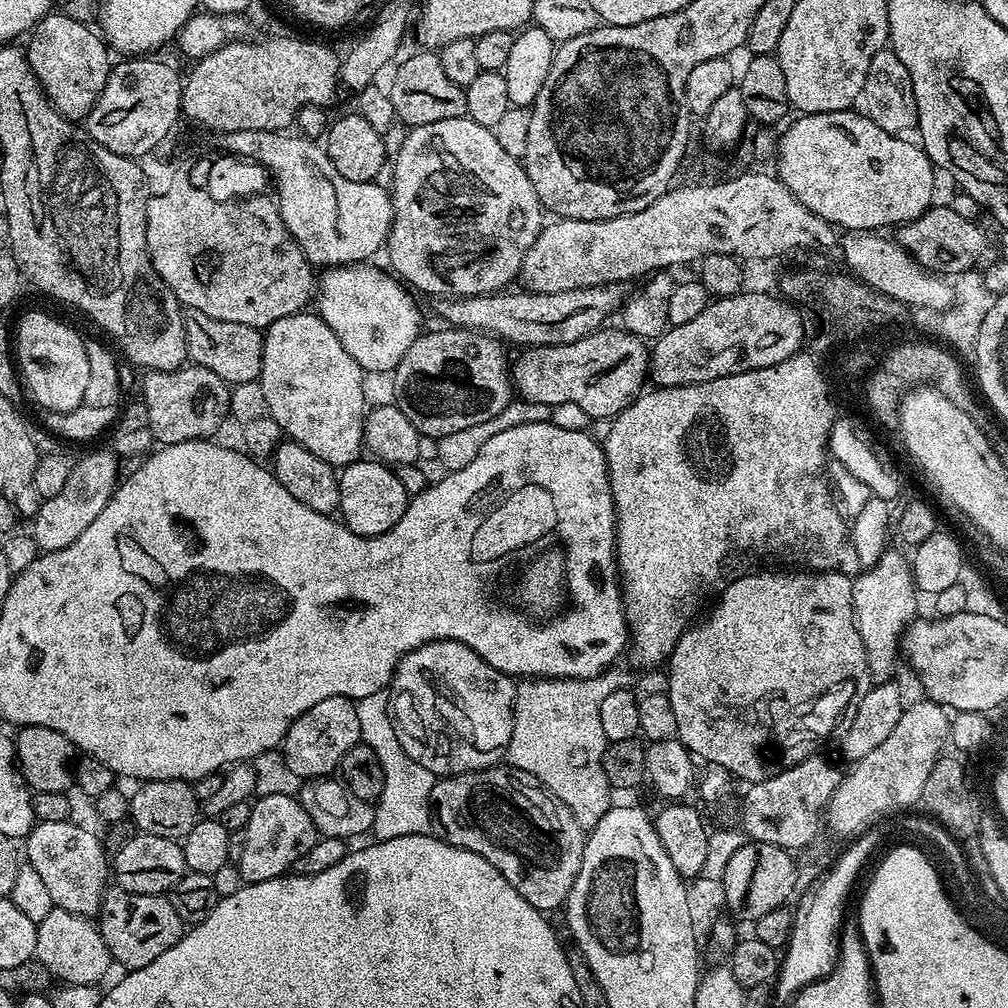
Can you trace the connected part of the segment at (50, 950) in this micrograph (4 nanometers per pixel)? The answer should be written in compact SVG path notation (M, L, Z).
M53 906L50 914L42 918L42 922L36 925L36 955L42 966L57 981L64 984L94 984L99 985L100 979L108 972L108 967L113 967L112 955L108 953L106 942L102 938L99 927L89 917L70 914L70 910L62 910Z

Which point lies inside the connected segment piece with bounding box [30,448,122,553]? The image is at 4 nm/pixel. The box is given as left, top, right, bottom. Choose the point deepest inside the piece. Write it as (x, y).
(93, 480)

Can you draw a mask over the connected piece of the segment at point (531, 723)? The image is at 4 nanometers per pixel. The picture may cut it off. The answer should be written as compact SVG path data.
M609 670L602 676L581 680L524 678L516 685L514 730L508 747L507 763L518 770L526 770L526 774L535 778L549 796L568 807L578 826L585 830L598 826L598 822L602 822L602 814L606 814L614 804L614 789L604 773L604 752L609 743L602 734L600 707L606 694L625 683L623 674L616 671Z

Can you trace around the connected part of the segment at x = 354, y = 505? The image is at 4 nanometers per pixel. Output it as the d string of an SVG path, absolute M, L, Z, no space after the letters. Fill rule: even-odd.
M361 458L339 469L338 475L340 478L338 516L347 528L354 530L354 534L363 536L386 534L386 530L390 530L390 526L394 526L394 522L402 518L410 497L406 486L402 486L402 482L389 465L382 464L375 458Z

